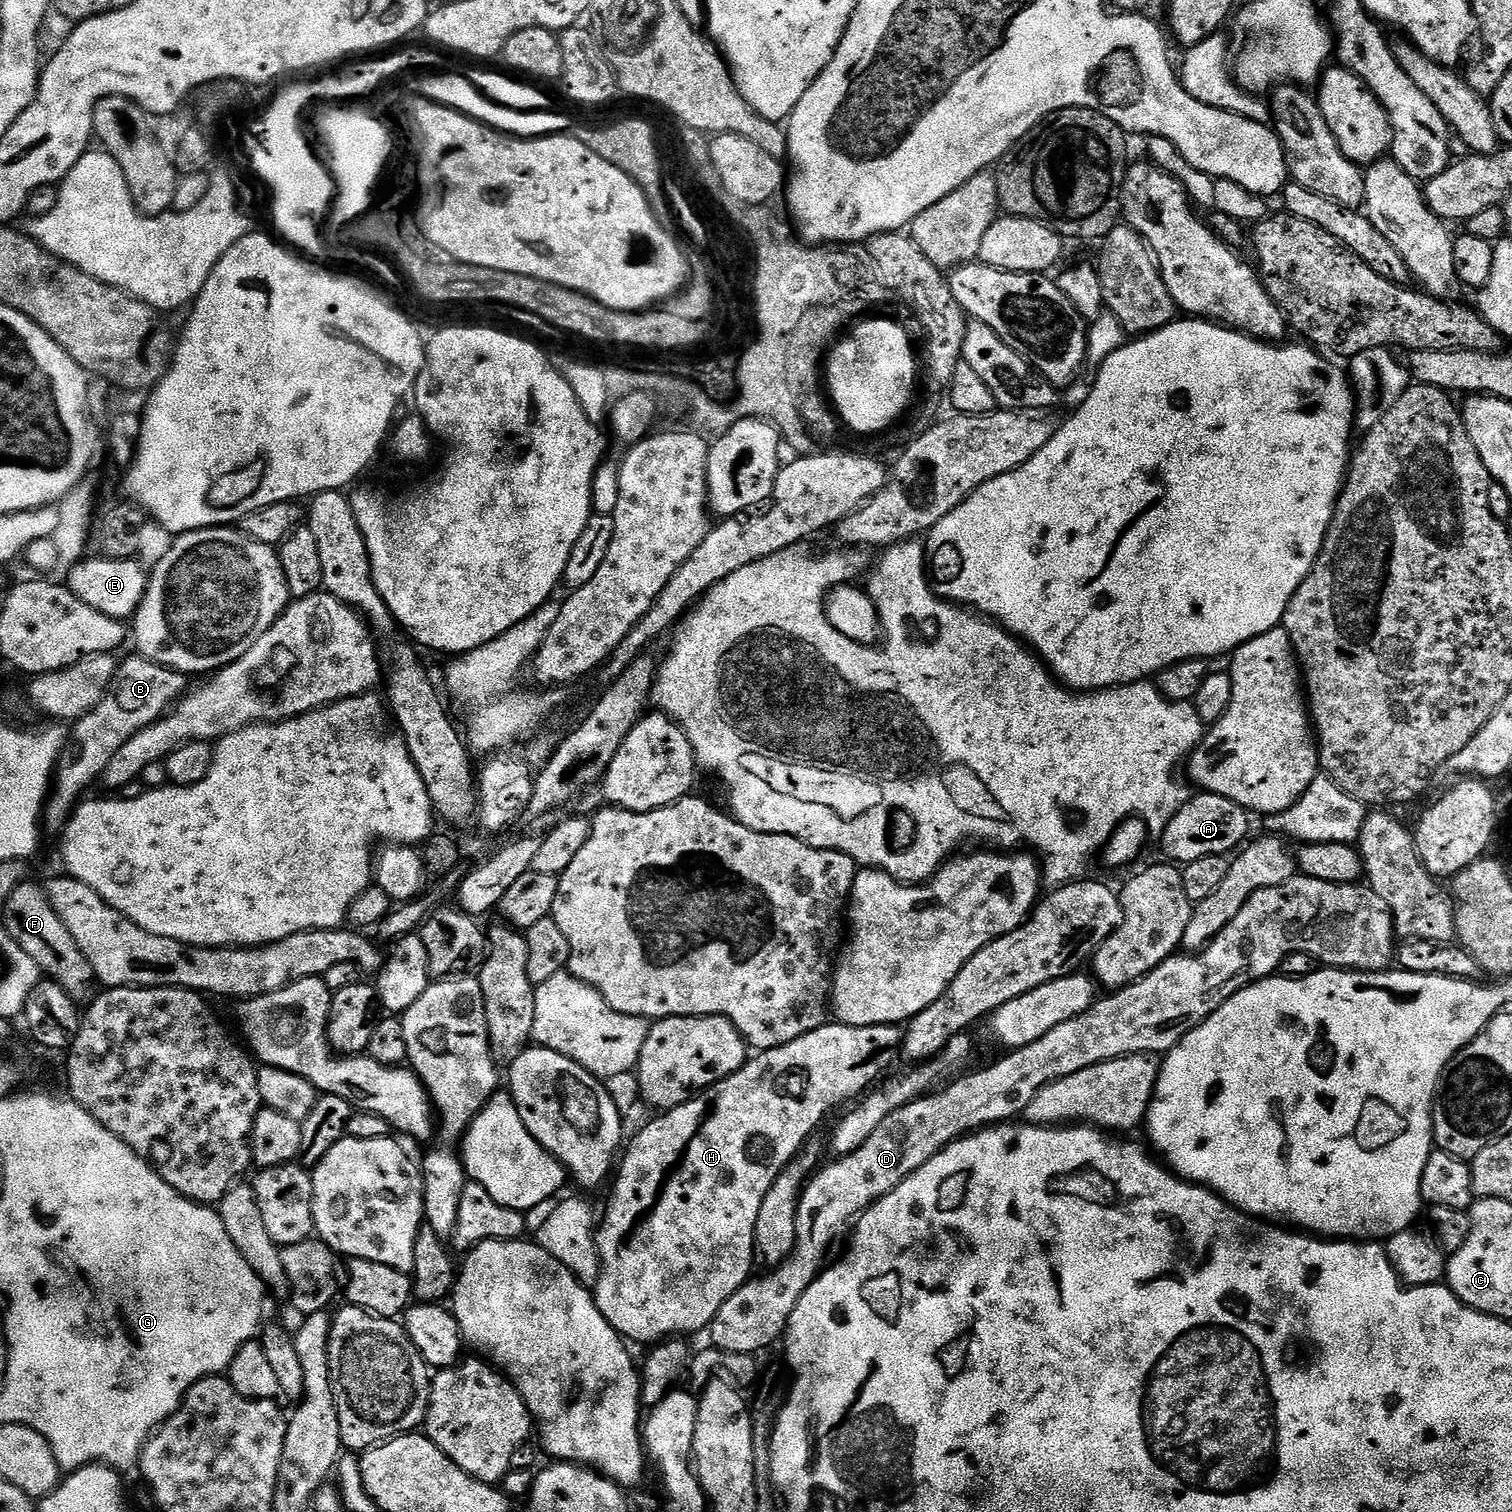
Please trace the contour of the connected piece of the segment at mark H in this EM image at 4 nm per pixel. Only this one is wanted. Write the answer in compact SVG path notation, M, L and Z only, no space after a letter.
M829 1022L786 1046L753 1055L737 1072L730 1074L725 1080L720 1080L713 1088L705 1088L703 1092L693 1096L682 1106L661 1111L657 1115L660 1116L657 1120L650 1121L632 1141L629 1139L626 1151L618 1164L616 1185L612 1188L608 1209L605 1210L604 1216L602 1212L602 1219L596 1230L596 1249L600 1255L600 1277L596 1283L594 1295L598 1310L606 1318L609 1326L625 1341L637 1340L640 1344L648 1344L647 1346L655 1346L669 1338L687 1337L687 1332L700 1332L703 1328L705 1331L718 1314L718 1310L722 1310L722 1302L726 1302L726 1298L730 1298L742 1285L747 1284L753 1275L758 1210L762 1210L762 1201L769 1193L770 1186L774 1186L774 1182L780 1177L785 1166L803 1150L809 1140L817 1135L816 1127L831 1114L832 1108L846 1103L847 1100L855 1101L861 1093L871 1089L875 1085L872 1083L880 1076L880 1068L890 1067L892 1059L901 1055L903 1046L904 1032L895 1024L846 1026L839 1022Z

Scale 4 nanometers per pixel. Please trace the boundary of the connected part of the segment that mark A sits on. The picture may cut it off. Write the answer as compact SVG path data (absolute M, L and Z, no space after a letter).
M1200 790L1189 795L1186 806L1182 806L1182 810L1170 818L1166 830L1159 833L1158 840L1168 855L1165 857L1180 866L1194 862L1197 858L1210 858L1210 854L1228 856L1249 839L1248 819L1248 809L1238 802L1222 794Z

